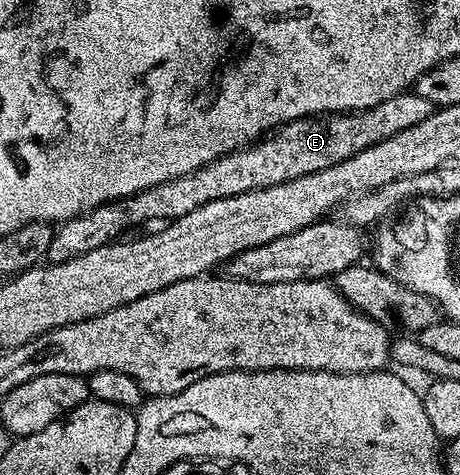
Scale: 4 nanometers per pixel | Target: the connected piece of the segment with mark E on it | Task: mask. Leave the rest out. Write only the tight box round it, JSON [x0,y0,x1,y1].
[46,92,432,261]

